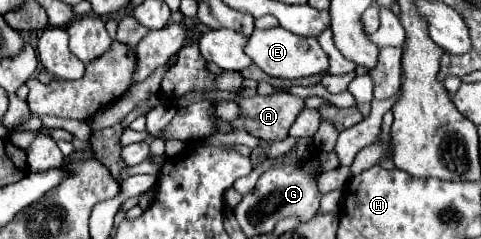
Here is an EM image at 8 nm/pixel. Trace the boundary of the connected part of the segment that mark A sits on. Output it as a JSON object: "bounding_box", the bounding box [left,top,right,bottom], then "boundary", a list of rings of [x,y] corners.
{"bounding_box":[235,88,305,142],"boundary":[[[277,88],[269,96],[256,94],[245,100],[243,112],[247,118],[235,122],[237,128],[261,138],[263,142],[275,142],[287,138],[287,132],[299,112],[305,108],[303,98],[291,94],[285,88]]]}

